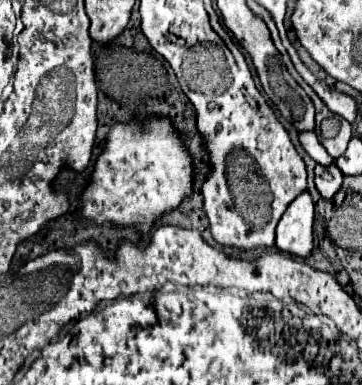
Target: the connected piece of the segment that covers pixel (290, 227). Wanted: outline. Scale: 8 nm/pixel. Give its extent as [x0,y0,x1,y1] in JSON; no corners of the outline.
[276,192,314,256]

